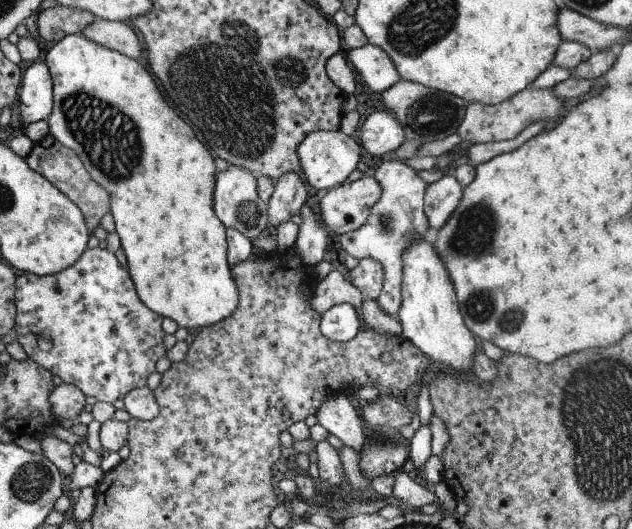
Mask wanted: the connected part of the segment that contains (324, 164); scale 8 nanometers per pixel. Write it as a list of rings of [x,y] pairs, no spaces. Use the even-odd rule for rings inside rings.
[[[313,131],[297,146],[297,160],[307,184],[315,190],[327,190],[351,179],[356,174],[361,147],[349,135],[335,131]]]

